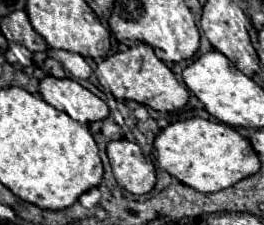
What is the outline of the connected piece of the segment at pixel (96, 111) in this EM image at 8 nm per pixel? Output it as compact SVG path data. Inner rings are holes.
M45 76L39 84L39 94L47 104L61 112L67 112L81 124L91 124L109 116L109 106L101 98L69 78L59 80Z

